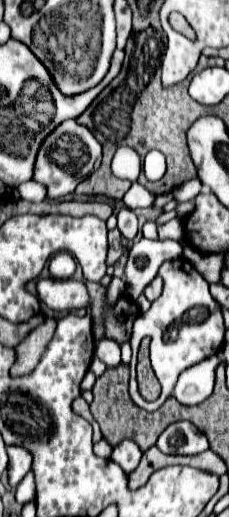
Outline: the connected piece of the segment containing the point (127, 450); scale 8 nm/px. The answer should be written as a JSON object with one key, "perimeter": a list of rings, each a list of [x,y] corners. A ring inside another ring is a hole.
{"perimeter":[[[121,441],[121,445],[115,445],[113,447],[113,453],[111,453],[111,459],[117,461],[121,465],[121,469],[125,469],[125,473],[131,473],[137,465],[139,465],[139,459],[141,459],[141,449],[137,447],[135,441]]]}

